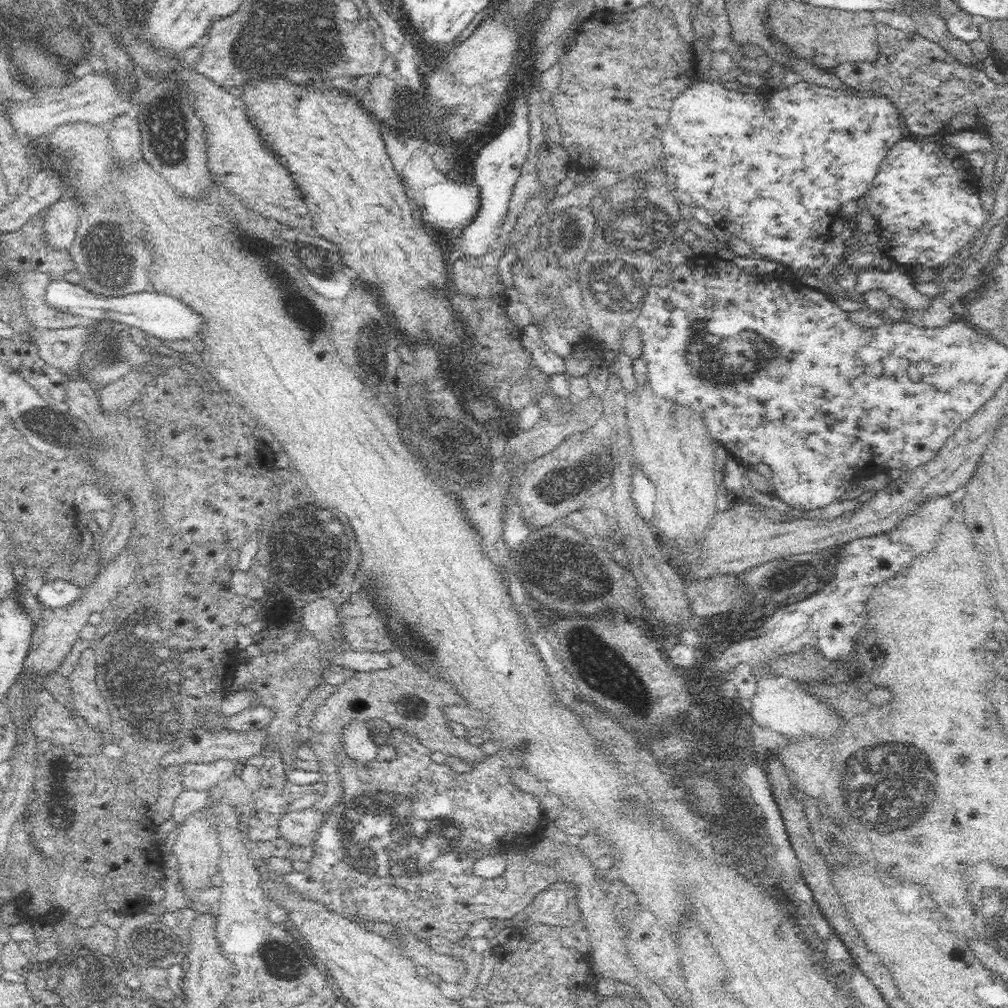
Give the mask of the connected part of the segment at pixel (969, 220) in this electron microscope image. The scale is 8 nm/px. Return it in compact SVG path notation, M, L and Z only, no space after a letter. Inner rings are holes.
M902 138L888 152L888 156L886 156L884 162L880 164L879 170L880 172L876 174L874 182L872 182L870 188L868 188L868 196L866 196L866 200L864 200L863 196L860 201L861 209L870 212L876 220L875 232L879 236L877 246L882 250L883 255L893 260L893 262L896 262L900 269L907 270L908 273L913 274L916 278L923 277L932 266L936 265L938 265L938 268L936 269L938 273L945 266L944 263L947 260L950 260L958 250L964 248L968 242L972 242L972 240L974 240L974 242L976 241L976 236L979 234L980 229L983 228L985 223L988 223L988 220L991 219L991 216L994 213L994 210L992 212L987 212L984 209L984 206L982 206L982 201L980 201L979 195L980 183L978 178L973 175L973 170L968 162L968 155L966 155L964 151L956 149L956 147L952 147L952 145L948 145L942 139L933 141L932 139L922 138L922 140L914 141Z

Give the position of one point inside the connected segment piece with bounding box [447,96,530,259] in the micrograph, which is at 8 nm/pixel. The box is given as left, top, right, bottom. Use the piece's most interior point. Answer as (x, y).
(498, 165)

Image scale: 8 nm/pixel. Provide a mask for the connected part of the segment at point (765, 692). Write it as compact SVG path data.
M757 665L752 666L752 673L756 676L756 694L752 698L752 705L748 711L754 722L762 727L768 726L772 730L787 738L798 738L802 735L810 735L814 740L823 741L828 737L839 735L839 718L822 703L816 695L808 692L806 686L794 679L780 676L770 668L762 671Z

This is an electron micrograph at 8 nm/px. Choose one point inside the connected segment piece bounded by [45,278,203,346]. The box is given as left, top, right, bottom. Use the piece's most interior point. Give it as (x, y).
(165, 317)

